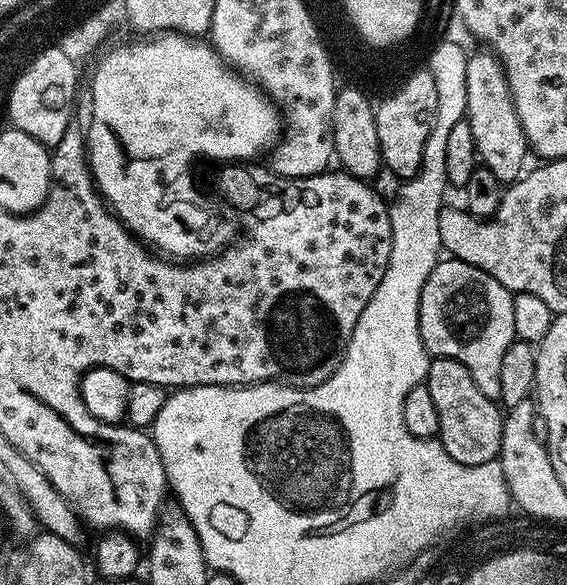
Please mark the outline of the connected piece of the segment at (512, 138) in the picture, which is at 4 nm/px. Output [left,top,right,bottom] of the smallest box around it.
[466,49,530,185]

